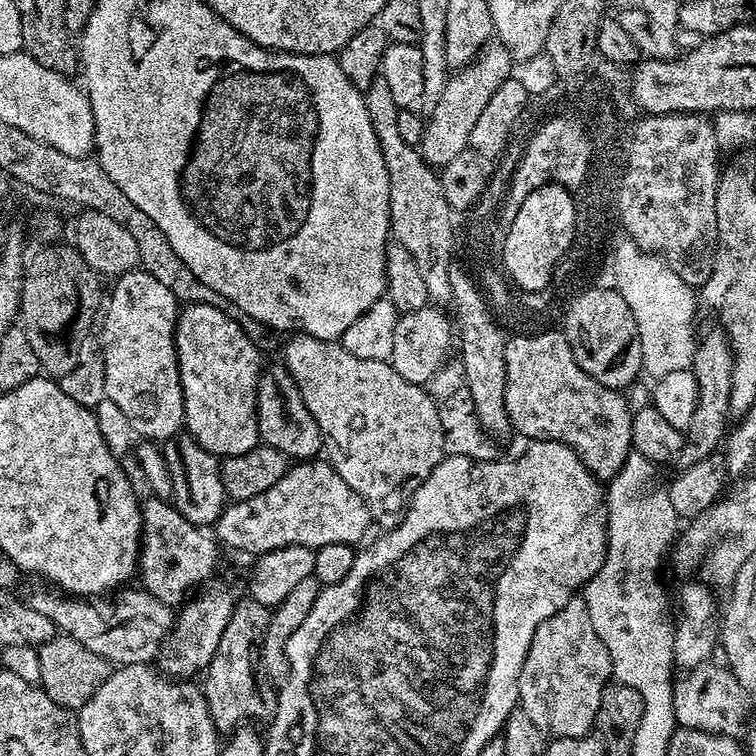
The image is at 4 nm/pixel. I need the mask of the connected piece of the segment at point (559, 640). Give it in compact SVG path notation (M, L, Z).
M577 594L558 610L558 614L550 614L534 630L534 638L530 642L530 650L526 650L526 658L522 662L522 670L518 678L520 691L519 707L544 732L545 737L561 740L562 738L578 738L587 736L595 729L598 702L602 702L602 690L613 679L612 663L606 646L602 646L602 638L594 630L594 622L590 618L590 606L586 606L583 595Z

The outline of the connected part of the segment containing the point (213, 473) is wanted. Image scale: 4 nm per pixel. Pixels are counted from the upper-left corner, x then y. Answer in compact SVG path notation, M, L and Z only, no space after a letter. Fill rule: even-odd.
M181 430L170 439L163 441L162 451L166 470L170 474L171 503L175 504L176 509L197 528L207 529L215 525L226 507L220 473L221 457L203 448L187 430Z

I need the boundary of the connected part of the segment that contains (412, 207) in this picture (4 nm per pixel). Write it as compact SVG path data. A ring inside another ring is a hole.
M374 77L363 89L366 114L370 118L370 126L374 126L374 138L378 138L378 146L382 150L382 162L386 162L386 178L390 182L390 206L388 207L388 223L391 239L402 242L406 250L414 258L414 263L426 281L426 294L429 301L436 306L444 306L451 301L450 270L454 266L452 260L452 219L454 213L450 202L446 202L446 194L442 194L442 186L437 169L427 164L424 155L417 145L406 142L398 131L398 114L400 107L394 102L392 92L386 78Z

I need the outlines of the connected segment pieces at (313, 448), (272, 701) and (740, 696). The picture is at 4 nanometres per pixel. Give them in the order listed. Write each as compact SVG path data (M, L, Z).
M265 367L261 371L256 391L256 417L261 441L281 452L283 456L296 462L307 462L321 455L320 427L318 422L314 422L310 410L306 410L306 402L302 402L302 394L287 368Z
M251 598L237 599L232 606L230 622L222 630L222 639L214 658L203 673L202 691L210 718L217 733L228 734L241 727L247 716L264 716L270 718L276 712L277 689L265 678L260 666L260 655L270 626L271 611L262 606L262 602Z
M709 662L687 669L684 676L672 686L674 694L674 718L681 728L698 728L718 732L721 736L743 737L749 723L748 703L750 697L744 687L734 678L731 668L723 663Z

